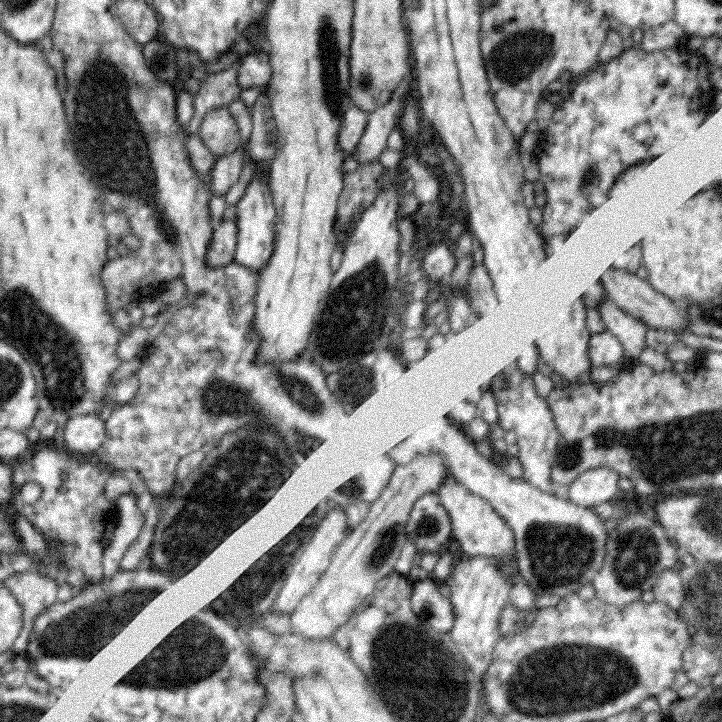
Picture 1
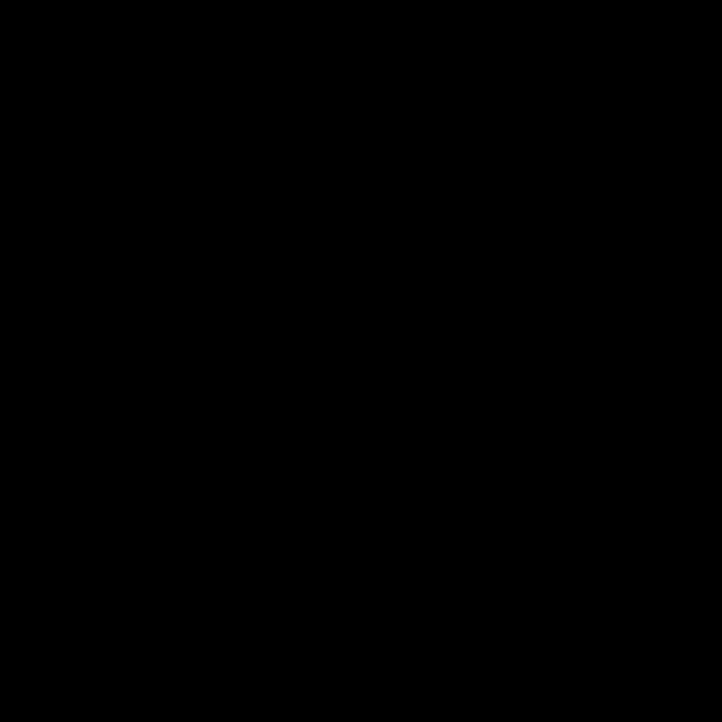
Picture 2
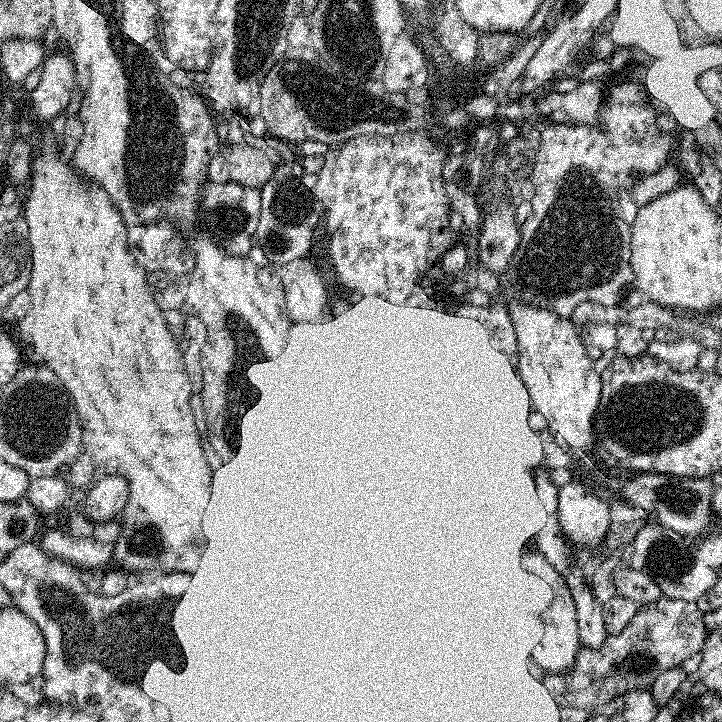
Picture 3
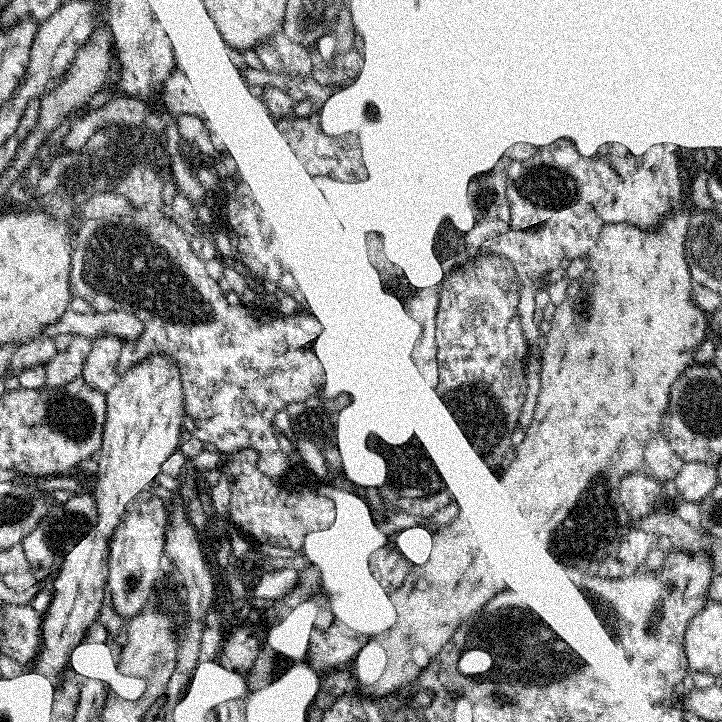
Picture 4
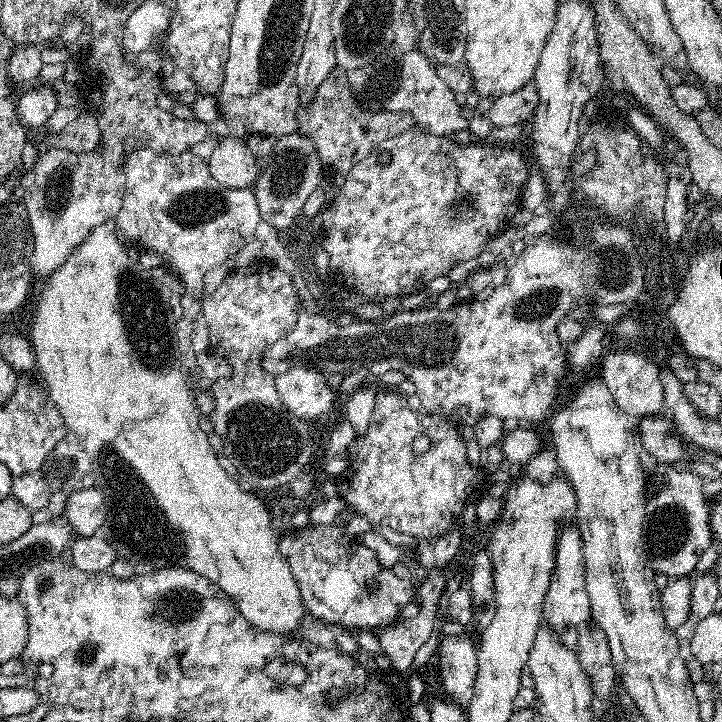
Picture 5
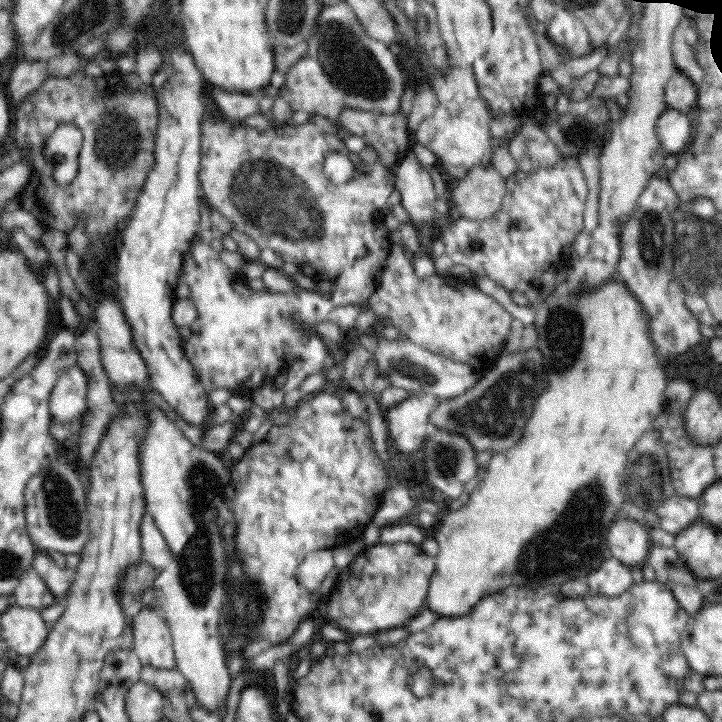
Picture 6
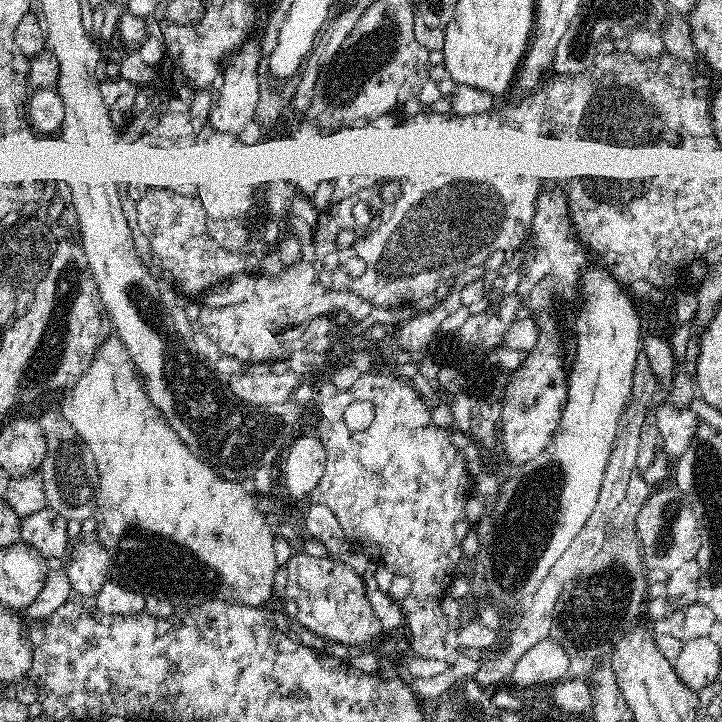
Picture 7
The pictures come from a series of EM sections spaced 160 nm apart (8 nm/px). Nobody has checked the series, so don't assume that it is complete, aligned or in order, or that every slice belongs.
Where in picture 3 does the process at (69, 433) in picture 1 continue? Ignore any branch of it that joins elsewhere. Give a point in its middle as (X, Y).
(105, 501)

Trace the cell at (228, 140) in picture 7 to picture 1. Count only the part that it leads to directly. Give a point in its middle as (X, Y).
(220, 133)

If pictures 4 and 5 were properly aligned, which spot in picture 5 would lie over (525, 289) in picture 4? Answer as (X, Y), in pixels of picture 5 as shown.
(196, 289)

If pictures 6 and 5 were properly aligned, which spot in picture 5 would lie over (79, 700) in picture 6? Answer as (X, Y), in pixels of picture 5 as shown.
(631, 683)

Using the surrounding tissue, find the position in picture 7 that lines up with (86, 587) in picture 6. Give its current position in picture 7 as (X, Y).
(640, 612)

